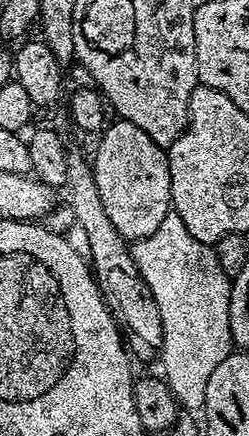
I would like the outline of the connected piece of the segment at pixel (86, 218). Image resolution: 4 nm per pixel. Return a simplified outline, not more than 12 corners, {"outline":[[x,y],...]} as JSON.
{"outline":[[66,144],[64,189],[99,292],[137,360],[163,346],[157,300],[105,212],[94,167]]}

